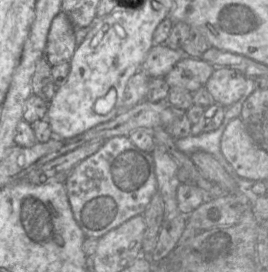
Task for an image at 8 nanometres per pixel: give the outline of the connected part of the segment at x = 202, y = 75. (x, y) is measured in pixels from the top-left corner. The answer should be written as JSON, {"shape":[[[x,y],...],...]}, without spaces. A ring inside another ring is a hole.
{"shape":[[[183,57],[164,77],[171,89],[194,93],[205,87],[215,67],[200,58]]]}

